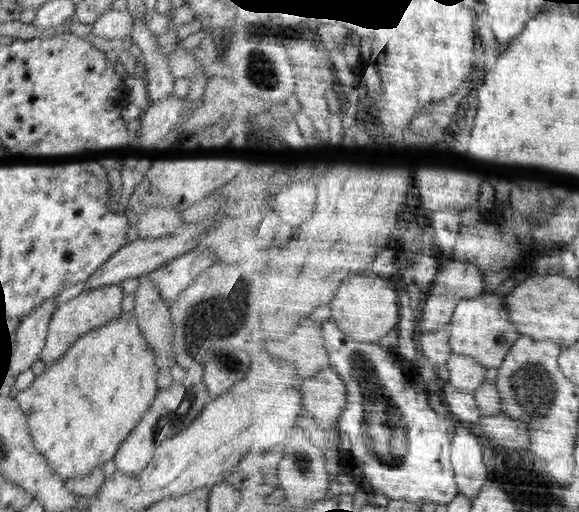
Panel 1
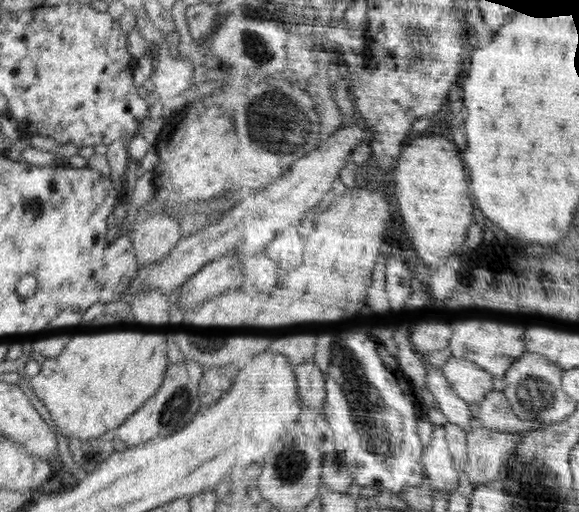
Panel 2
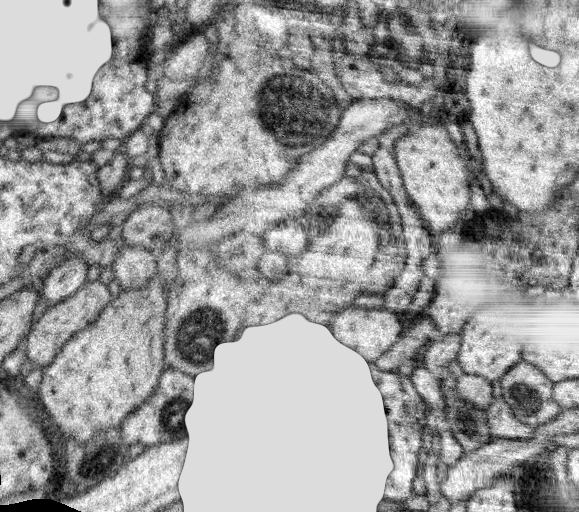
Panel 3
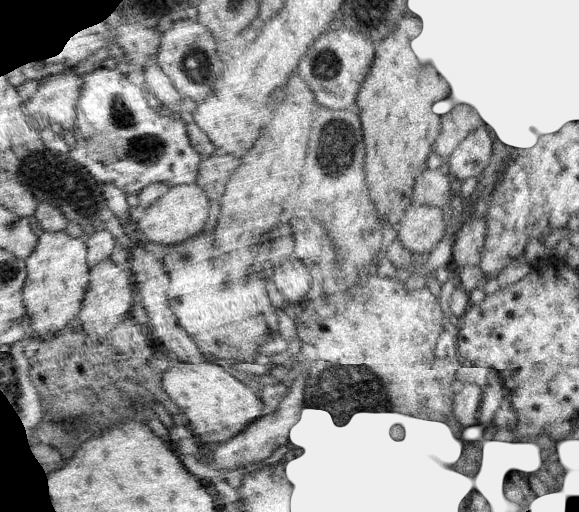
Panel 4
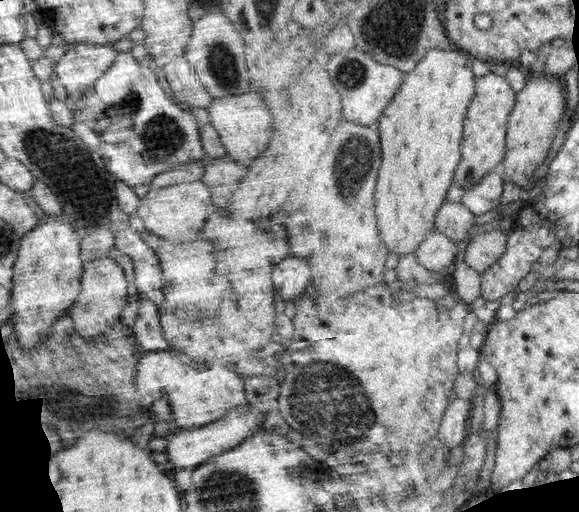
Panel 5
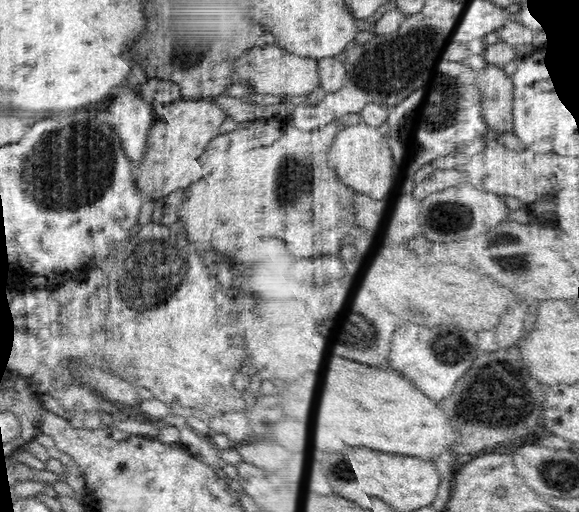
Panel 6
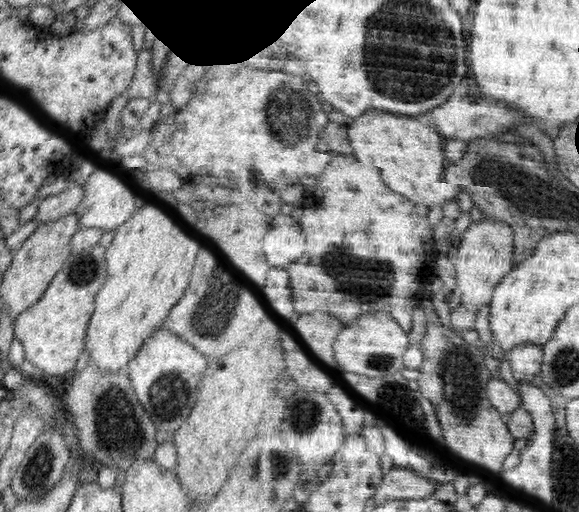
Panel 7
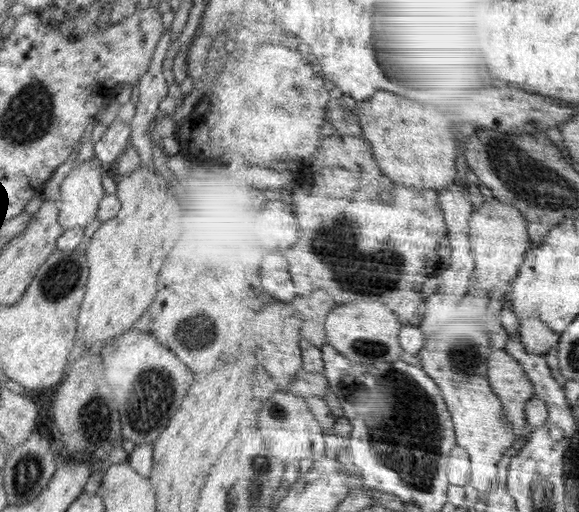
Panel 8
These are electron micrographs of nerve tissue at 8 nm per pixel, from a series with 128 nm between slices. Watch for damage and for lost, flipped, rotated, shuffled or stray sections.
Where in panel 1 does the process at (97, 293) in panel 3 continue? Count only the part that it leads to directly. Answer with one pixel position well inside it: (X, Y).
(93, 308)

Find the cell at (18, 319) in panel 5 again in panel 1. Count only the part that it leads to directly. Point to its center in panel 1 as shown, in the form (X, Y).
(483, 328)

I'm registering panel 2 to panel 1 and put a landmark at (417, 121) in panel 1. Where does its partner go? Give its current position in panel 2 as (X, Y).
(409, 113)

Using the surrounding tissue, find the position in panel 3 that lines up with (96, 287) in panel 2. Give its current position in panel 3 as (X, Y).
(95, 260)

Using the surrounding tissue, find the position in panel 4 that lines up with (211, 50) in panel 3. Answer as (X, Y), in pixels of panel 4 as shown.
(453, 412)

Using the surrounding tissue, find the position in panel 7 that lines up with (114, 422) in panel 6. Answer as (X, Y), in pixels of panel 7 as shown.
(142, 61)

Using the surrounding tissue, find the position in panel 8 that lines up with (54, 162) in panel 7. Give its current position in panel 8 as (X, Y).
(34, 174)

